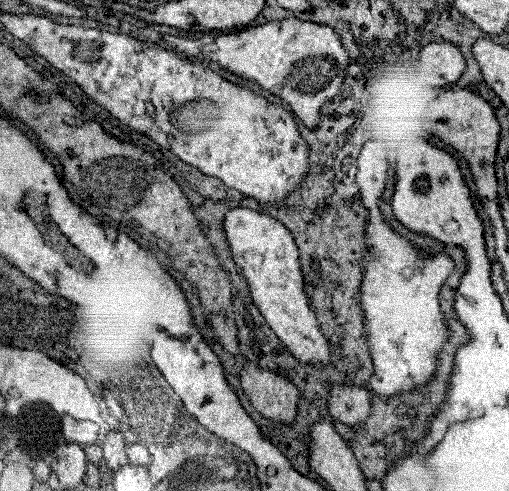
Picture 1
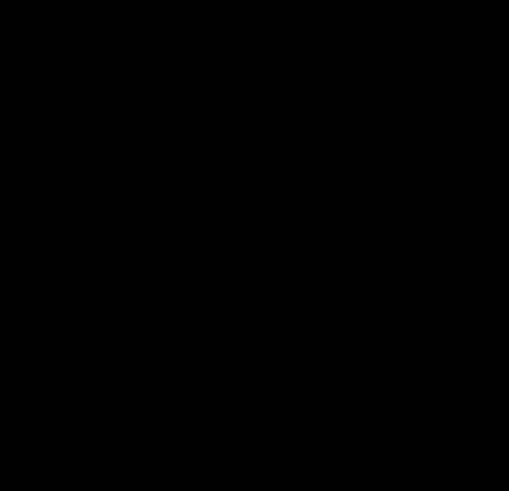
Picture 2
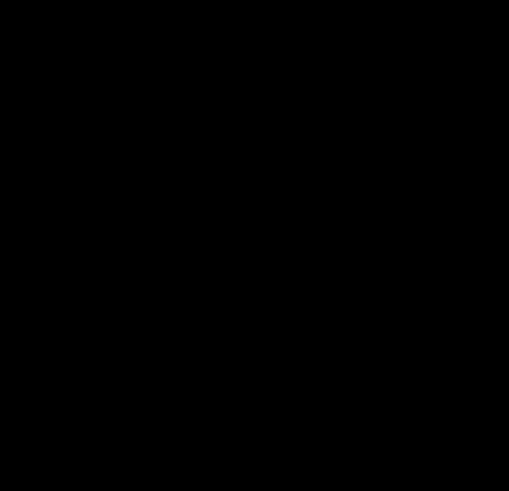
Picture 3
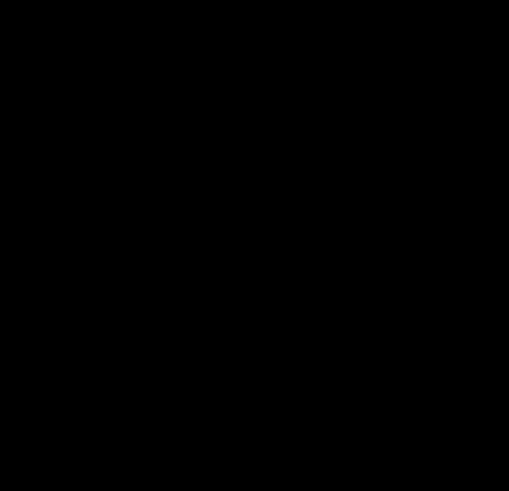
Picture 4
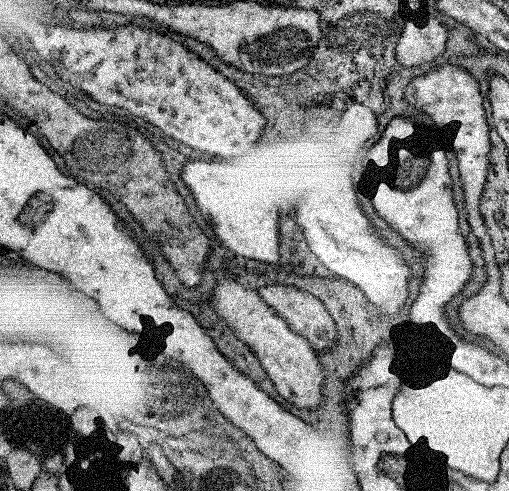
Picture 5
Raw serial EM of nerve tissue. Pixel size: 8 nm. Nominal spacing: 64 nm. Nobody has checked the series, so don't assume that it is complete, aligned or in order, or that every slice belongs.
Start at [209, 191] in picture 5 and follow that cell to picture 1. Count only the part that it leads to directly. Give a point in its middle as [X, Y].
[265, 250]

